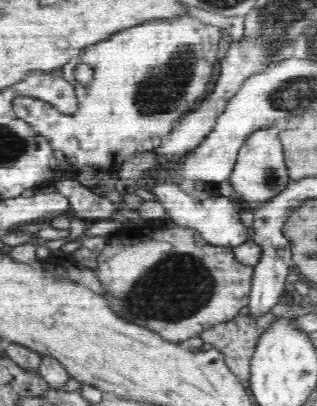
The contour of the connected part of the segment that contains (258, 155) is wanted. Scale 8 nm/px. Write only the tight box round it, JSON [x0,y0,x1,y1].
[229,127,291,211]

